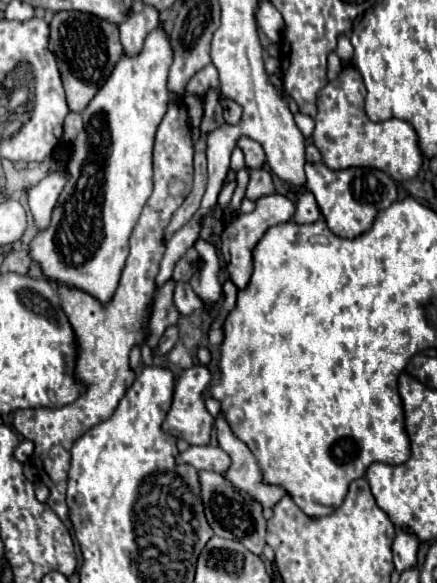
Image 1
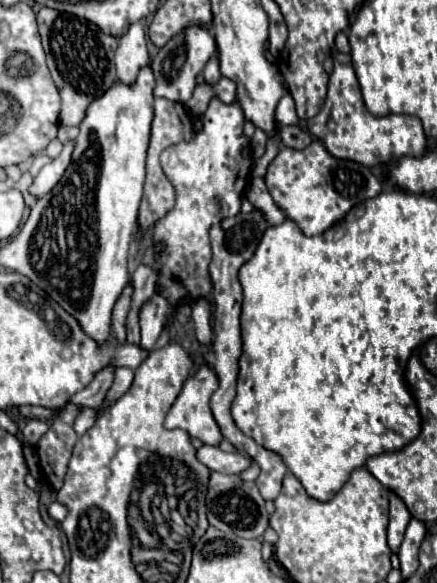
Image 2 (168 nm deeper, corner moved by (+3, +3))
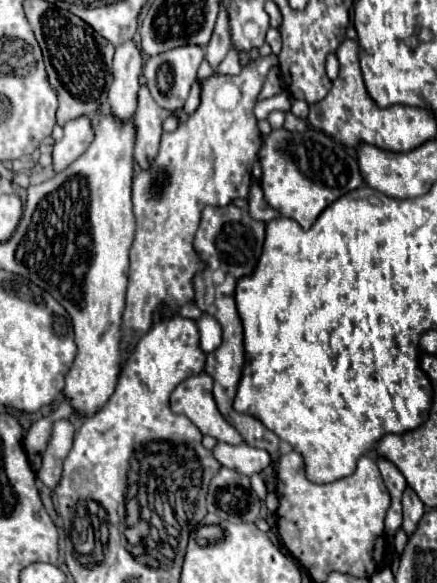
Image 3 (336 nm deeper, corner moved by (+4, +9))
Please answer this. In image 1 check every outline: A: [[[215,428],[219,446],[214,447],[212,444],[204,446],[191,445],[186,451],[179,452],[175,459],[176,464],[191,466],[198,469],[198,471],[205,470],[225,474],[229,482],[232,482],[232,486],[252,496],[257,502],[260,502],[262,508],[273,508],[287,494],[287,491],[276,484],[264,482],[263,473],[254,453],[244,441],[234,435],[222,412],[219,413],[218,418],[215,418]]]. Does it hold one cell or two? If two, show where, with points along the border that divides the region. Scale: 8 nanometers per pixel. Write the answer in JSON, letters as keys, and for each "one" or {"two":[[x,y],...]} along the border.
{"A":{"two":[[218,446],[230,459],[230,464],[225,474]]}}

